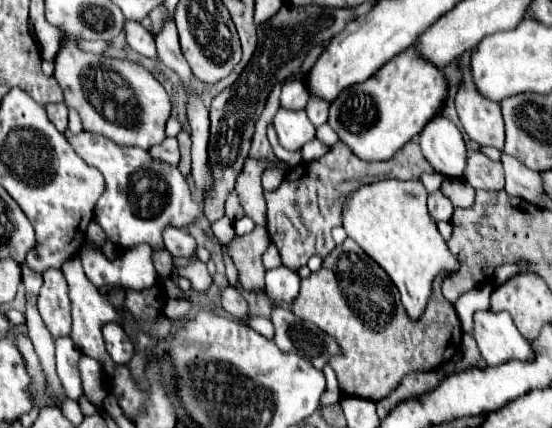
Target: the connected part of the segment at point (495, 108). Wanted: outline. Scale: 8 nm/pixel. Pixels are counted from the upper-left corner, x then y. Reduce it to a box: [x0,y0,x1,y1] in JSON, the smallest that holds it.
[455,50,505,150]

